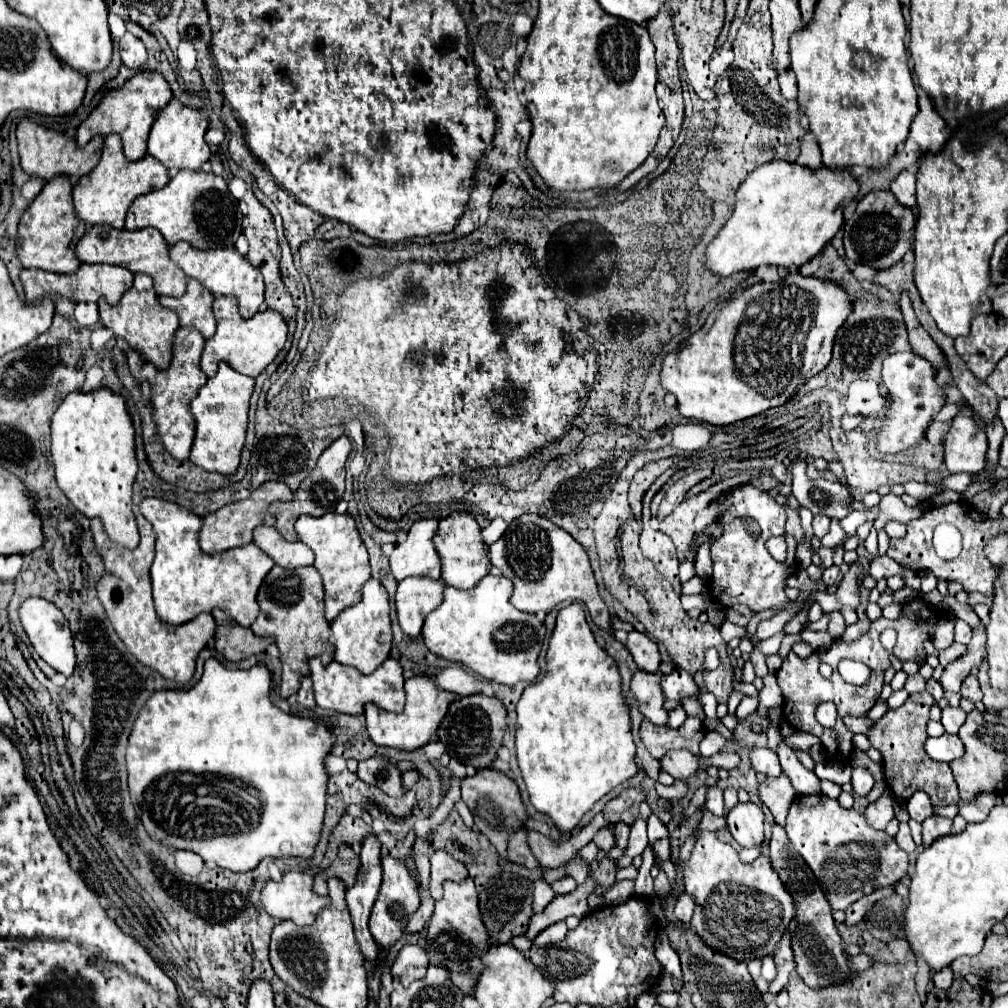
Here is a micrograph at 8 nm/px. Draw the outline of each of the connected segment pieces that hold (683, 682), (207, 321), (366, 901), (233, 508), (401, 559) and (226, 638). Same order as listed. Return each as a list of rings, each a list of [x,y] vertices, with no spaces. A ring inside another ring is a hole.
[[[673,670],[671,674],[663,674],[659,686],[663,696],[669,700],[683,700],[699,692],[699,688],[693,682],[693,676],[685,670]]]
[[[189,280],[187,292],[181,298],[159,298],[161,306],[177,312],[179,326],[193,326],[199,330],[205,340],[215,334],[215,318],[213,318],[213,294],[207,292],[197,280]]]
[[[375,836],[365,838],[363,848],[361,848],[361,868],[355,880],[355,886],[351,886],[345,894],[349,912],[351,912],[351,920],[353,920],[353,928],[355,928],[355,938],[357,944],[365,956],[365,960],[375,962],[379,948],[367,928],[367,920],[373,908],[373,902],[377,898],[379,892],[379,884],[381,884],[381,866],[379,866],[379,850],[381,844]]]
[[[265,482],[263,486],[259,486],[249,498],[241,500],[241,502],[235,502],[235,504],[227,504],[223,508],[219,508],[219,512],[211,512],[203,518],[203,528],[199,532],[199,546],[205,554],[219,554],[219,552],[227,552],[231,548],[239,548],[239,546],[245,546],[251,542],[251,532],[261,526],[261,524],[267,524],[267,526],[273,526],[275,524],[275,518],[267,512],[269,504],[271,502],[277,502],[277,500],[291,500],[293,494],[291,490],[281,484],[281,482]]]
[[[419,520],[411,526],[405,542],[395,544],[389,556],[391,574],[397,582],[407,576],[429,576],[431,580],[441,578],[441,562],[433,548],[433,534],[437,530],[437,520]]]
[[[213,610],[211,614],[213,614],[215,624],[217,624],[215,650],[221,652],[227,660],[239,662],[239,660],[249,658],[253,654],[261,654],[273,642],[273,638],[259,638],[251,632],[251,628],[239,626],[223,610]],[[243,636],[245,636],[245,640],[243,640]]]

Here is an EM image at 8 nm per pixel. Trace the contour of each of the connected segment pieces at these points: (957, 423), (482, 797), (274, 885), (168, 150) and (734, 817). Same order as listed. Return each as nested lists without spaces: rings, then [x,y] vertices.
[[[969,410],[959,412],[953,418],[953,426],[945,438],[945,466],[949,474],[981,472],[985,468],[985,454],[985,430],[973,422]]]
[[[485,768],[485,770],[479,770],[475,776],[467,776],[461,780],[461,798],[469,806],[479,832],[483,832],[489,838],[489,842],[497,848],[497,852],[505,858],[509,834],[519,830],[527,822],[525,806],[521,802],[517,784],[503,772]]]
[[[293,870],[285,872],[281,882],[273,882],[273,880],[265,882],[265,886],[261,890],[261,904],[263,904],[265,912],[271,914],[277,920],[293,920],[299,926],[313,924],[317,912],[329,904],[329,898],[327,896],[317,896],[311,890],[311,886],[313,886],[313,878],[309,874],[293,872]]]
[[[171,100],[163,112],[159,112],[149,140],[147,140],[147,154],[157,158],[167,170],[199,170],[211,156],[209,146],[205,144],[203,136],[207,132],[207,118],[201,116],[199,110],[191,110],[179,100]]]
[[[739,802],[727,814],[727,826],[731,836],[743,846],[751,848],[763,842],[763,810],[753,802]]]

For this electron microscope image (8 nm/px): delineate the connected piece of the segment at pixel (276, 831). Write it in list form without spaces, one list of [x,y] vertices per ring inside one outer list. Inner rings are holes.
[[[209,658],[205,662],[205,672],[201,680],[189,688],[189,690],[161,690],[155,692],[147,704],[141,708],[131,736],[127,744],[127,772],[129,772],[129,796],[135,806],[135,812],[139,820],[143,822],[147,834],[153,840],[167,842],[175,850],[191,850],[199,854],[205,864],[231,870],[231,872],[247,872],[253,870],[263,858],[311,858],[313,850],[319,842],[321,834],[321,822],[325,812],[325,790],[327,790],[327,772],[323,766],[323,758],[329,754],[333,746],[333,734],[319,722],[313,722],[309,718],[299,718],[281,712],[275,704],[269,700],[269,684],[271,674],[265,666],[253,666],[249,670],[227,670],[223,664],[219,664],[215,658]]]

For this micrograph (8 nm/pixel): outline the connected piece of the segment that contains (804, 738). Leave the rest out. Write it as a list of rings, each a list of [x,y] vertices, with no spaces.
[[[796,731],[789,738],[783,738],[783,740],[789,744],[789,747],[797,747],[807,753],[814,744],[821,745],[821,740],[818,737],[802,731]]]

